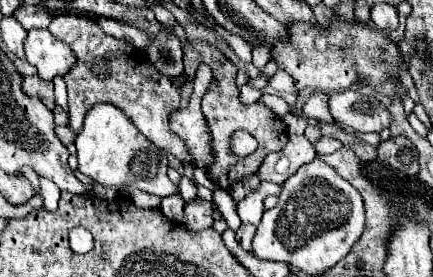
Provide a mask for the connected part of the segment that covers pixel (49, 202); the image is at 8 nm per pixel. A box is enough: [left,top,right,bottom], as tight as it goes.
[39,177,61,211]

